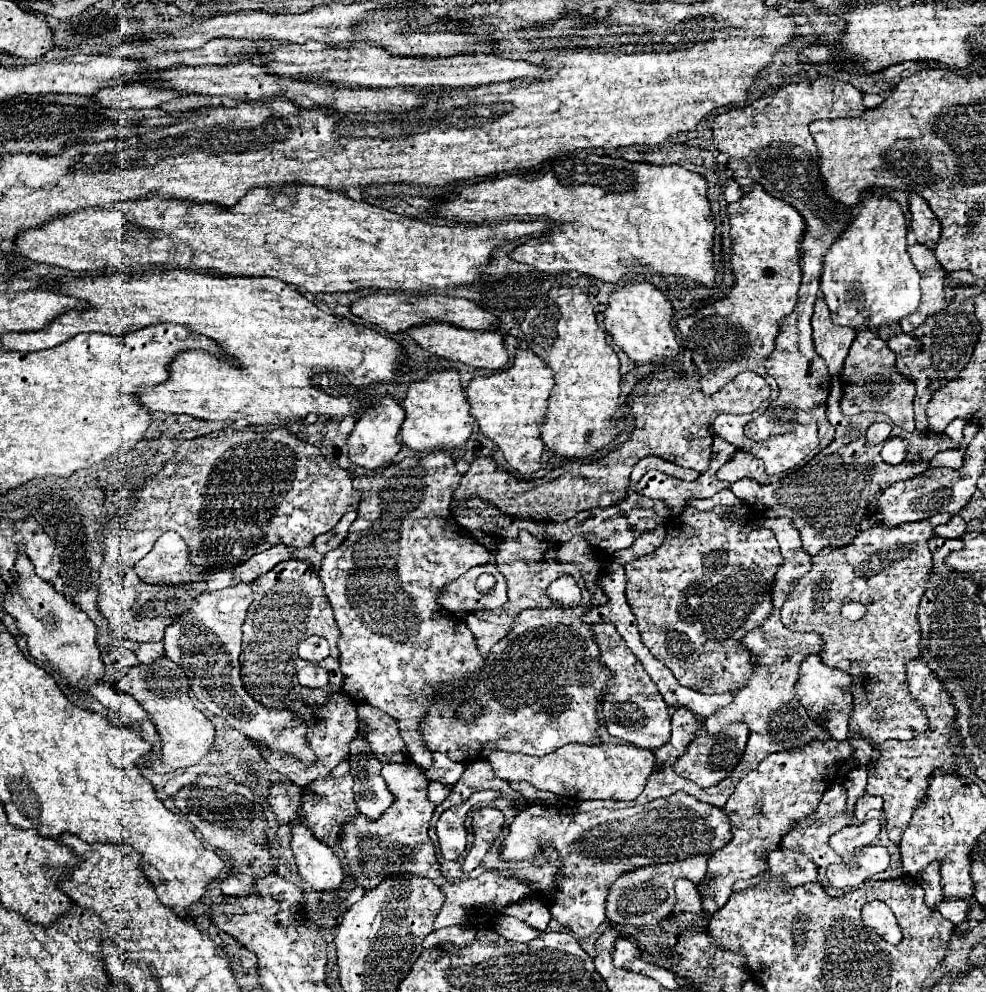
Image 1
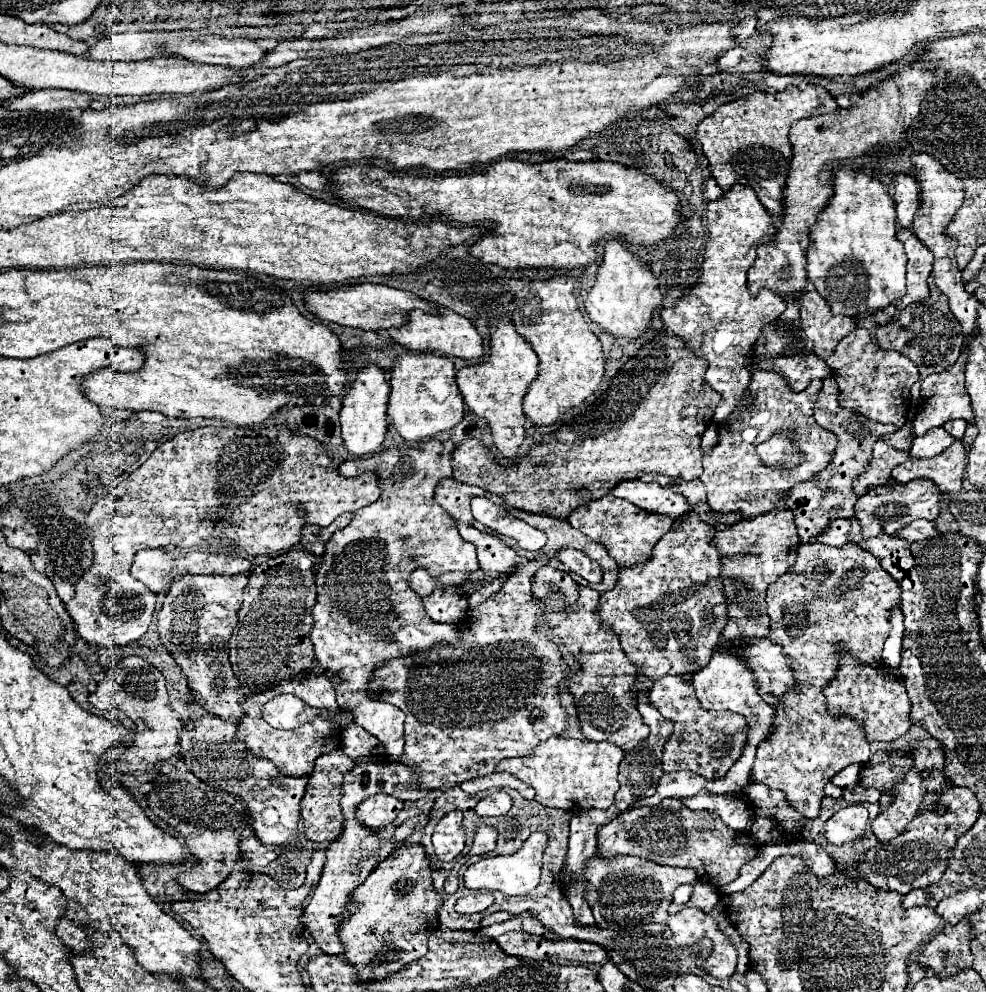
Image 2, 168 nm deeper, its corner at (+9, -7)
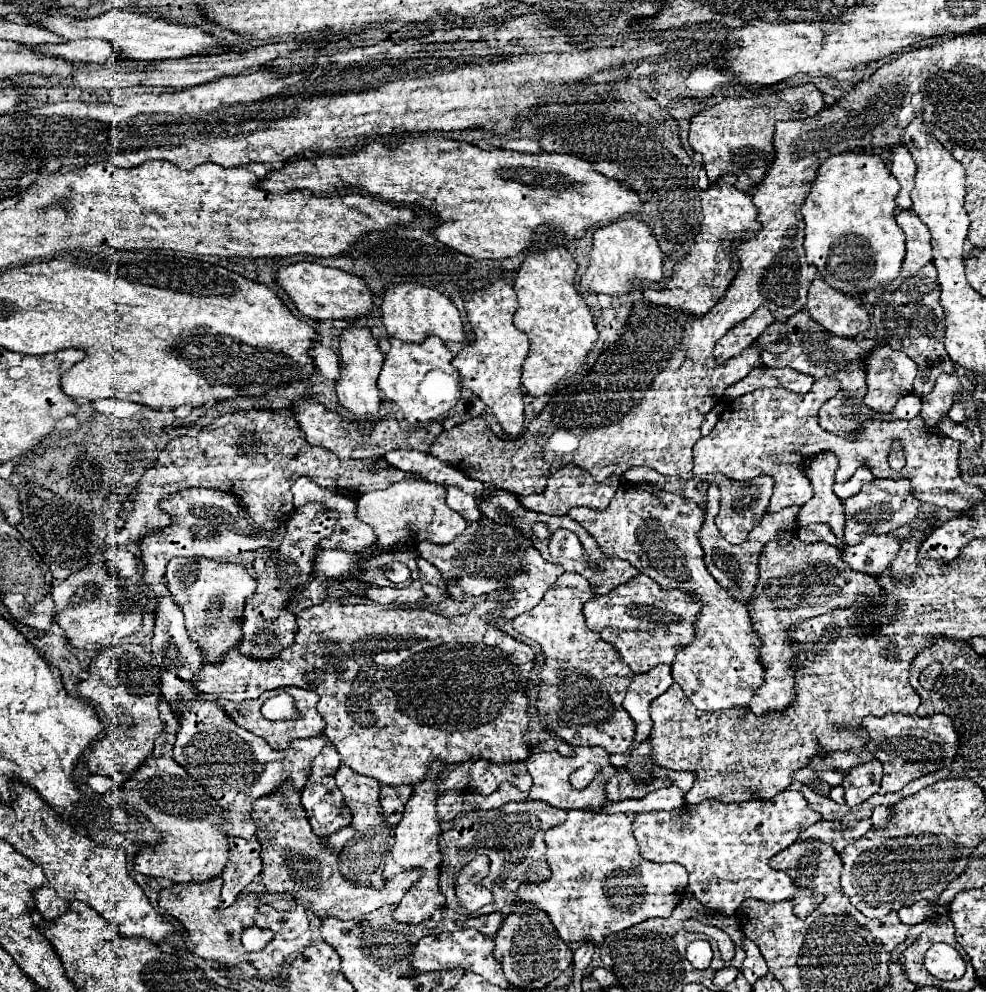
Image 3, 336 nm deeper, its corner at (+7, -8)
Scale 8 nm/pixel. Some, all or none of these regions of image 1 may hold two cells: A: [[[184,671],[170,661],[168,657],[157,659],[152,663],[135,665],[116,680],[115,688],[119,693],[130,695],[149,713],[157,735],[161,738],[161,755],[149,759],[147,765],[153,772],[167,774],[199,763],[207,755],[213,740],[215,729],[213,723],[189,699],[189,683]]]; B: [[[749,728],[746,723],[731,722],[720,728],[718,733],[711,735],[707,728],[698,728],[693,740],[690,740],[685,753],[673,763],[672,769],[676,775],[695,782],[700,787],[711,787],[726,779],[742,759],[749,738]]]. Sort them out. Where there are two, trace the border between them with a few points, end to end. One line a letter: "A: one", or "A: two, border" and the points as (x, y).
A: one
B: one

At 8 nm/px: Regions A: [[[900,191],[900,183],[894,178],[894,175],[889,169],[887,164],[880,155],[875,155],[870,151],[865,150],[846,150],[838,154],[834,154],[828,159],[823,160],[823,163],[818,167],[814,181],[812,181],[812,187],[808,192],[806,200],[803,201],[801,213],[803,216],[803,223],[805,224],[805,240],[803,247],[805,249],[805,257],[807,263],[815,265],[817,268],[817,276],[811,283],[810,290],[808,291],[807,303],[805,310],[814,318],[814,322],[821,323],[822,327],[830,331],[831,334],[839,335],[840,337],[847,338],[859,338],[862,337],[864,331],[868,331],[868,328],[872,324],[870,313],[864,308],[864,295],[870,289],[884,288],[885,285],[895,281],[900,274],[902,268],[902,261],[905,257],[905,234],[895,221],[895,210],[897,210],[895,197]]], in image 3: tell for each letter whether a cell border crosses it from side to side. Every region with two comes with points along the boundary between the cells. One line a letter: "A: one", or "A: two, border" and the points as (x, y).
A: two, border (817, 274), (843, 293), (862, 298)

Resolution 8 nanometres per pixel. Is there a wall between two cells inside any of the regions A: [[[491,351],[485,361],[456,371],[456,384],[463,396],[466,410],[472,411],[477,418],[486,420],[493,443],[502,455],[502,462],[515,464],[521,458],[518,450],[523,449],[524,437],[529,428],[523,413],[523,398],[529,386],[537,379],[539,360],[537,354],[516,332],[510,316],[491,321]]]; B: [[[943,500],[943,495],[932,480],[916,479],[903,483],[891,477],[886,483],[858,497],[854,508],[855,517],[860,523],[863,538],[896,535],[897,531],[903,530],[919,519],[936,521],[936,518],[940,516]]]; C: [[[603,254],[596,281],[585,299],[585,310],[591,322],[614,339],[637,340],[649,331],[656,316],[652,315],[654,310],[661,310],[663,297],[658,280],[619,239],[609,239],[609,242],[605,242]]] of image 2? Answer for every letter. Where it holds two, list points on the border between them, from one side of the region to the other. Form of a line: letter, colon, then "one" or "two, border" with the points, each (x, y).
A: one
B: one
C: one

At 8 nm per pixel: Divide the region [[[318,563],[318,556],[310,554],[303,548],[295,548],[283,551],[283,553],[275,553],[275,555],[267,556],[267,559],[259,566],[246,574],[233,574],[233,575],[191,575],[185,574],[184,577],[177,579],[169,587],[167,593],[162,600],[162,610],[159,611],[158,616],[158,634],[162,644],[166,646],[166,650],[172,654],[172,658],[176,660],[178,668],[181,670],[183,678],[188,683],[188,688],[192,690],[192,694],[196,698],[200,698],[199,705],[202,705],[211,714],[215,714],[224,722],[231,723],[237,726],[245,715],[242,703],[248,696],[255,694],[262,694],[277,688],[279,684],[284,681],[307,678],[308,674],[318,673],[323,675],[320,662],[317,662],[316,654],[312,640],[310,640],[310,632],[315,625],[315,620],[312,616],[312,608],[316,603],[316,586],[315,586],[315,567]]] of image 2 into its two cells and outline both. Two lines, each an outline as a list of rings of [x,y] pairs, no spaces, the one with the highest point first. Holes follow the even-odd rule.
[[[298,547],[267,556],[265,562],[254,567],[249,573],[248,585],[243,591],[242,607],[238,612],[238,623],[229,640],[229,661],[246,697],[273,690],[284,681],[307,678],[311,673],[323,675],[310,640],[310,632],[315,625],[312,608],[317,596],[315,586],[317,563],[318,556]]]
[[[191,575],[177,579],[162,600],[158,616],[158,634],[166,650],[176,660],[188,688],[211,714],[237,726],[245,715],[242,703],[246,694],[229,661],[229,640],[238,623],[243,591],[249,575]]]

